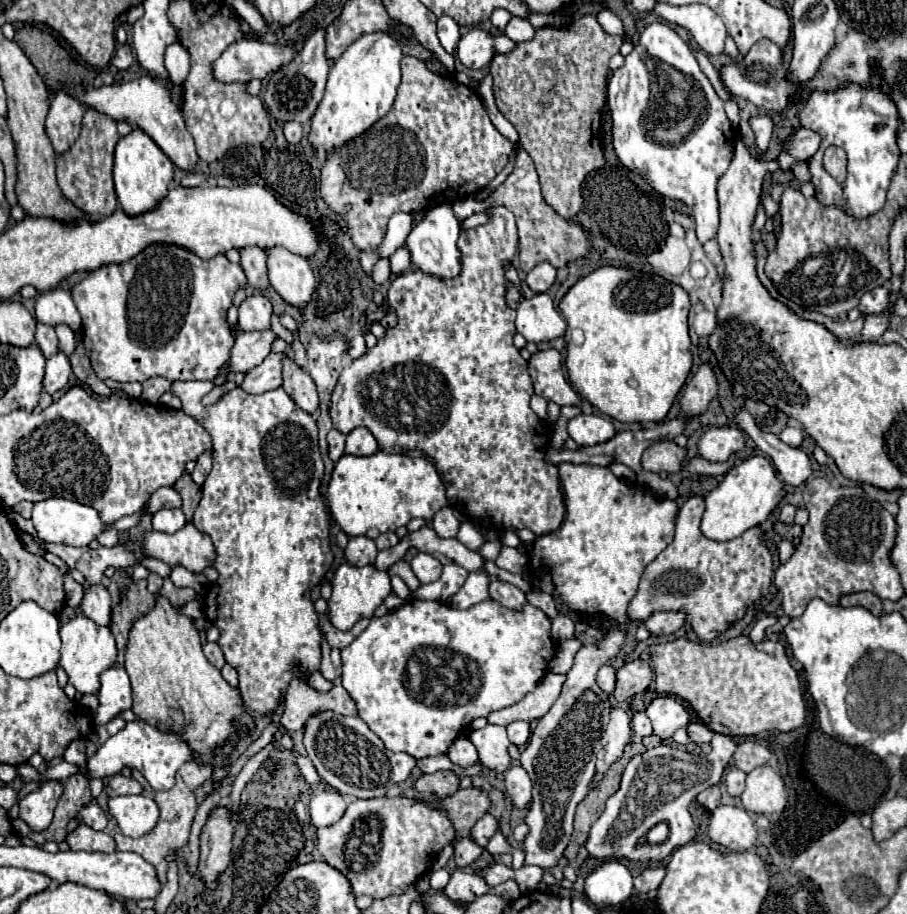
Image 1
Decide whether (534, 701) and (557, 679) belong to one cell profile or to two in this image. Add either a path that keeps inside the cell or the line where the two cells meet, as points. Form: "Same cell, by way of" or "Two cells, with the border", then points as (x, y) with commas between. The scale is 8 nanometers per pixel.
Same cell, by way of (547, 690)

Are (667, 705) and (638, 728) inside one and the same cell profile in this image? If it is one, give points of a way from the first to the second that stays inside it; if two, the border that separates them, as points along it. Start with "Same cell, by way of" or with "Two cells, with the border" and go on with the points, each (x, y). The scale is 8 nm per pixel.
Two cells, with the border (645, 712), (646, 715), (649, 717), (649, 720), (651, 720), (654, 734)

